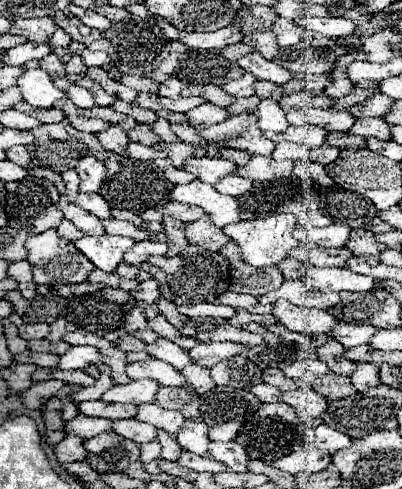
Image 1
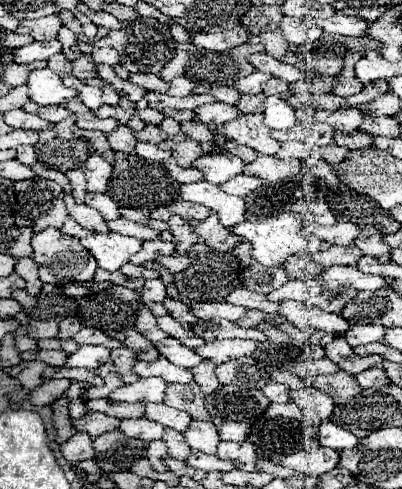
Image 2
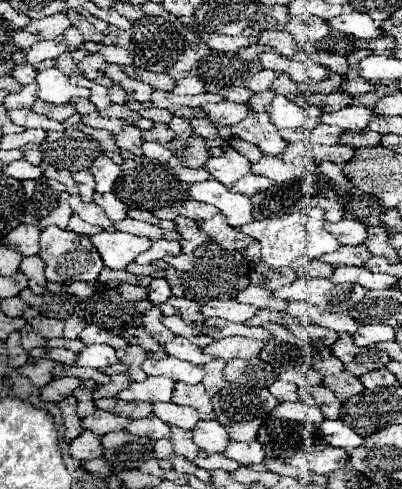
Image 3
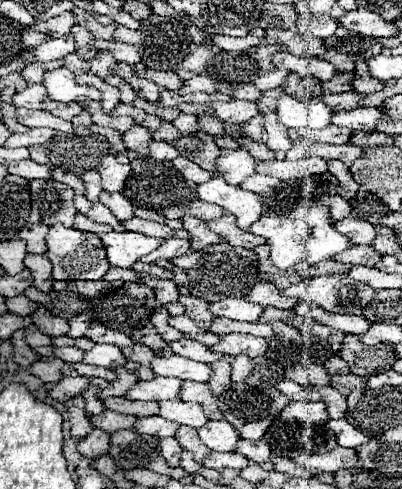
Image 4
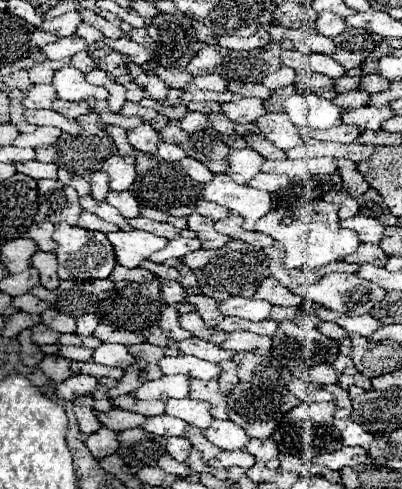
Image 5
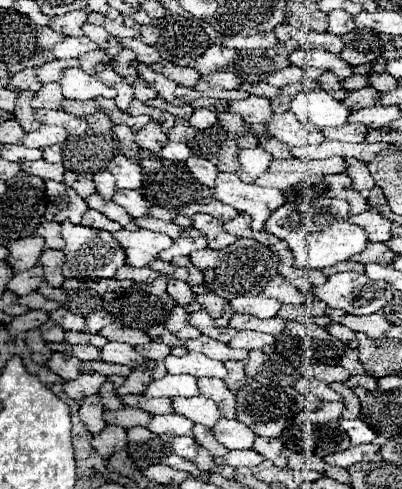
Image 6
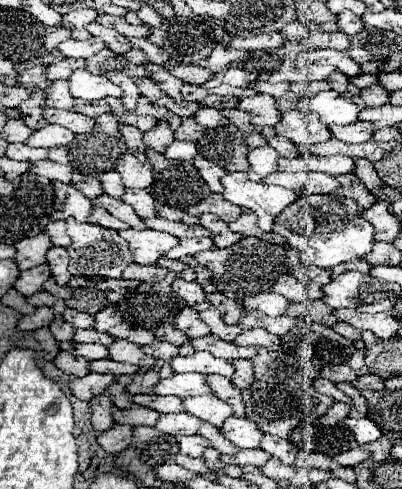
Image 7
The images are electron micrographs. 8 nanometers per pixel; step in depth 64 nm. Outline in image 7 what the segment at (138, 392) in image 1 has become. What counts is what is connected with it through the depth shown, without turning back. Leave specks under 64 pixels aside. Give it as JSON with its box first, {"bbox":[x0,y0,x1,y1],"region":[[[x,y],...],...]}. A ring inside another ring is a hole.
{"bbox":[154,374,208,398],"region":[[[172,374],[170,378],[160,380],[154,390],[154,394],[160,396],[178,396],[178,398],[188,398],[188,396],[200,396],[208,392],[208,386],[204,384],[202,374]]]}

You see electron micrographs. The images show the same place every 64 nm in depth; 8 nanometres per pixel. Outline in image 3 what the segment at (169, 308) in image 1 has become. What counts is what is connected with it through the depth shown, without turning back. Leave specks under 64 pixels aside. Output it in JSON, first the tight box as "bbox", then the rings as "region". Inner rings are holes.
{"bbox":[168,298,204,328],"region":[[[170,298],[168,300],[168,304],[172,304],[176,310],[178,310],[178,316],[186,322],[186,324],[190,324],[190,326],[196,326],[196,328],[200,328],[200,324],[204,322],[204,316],[202,316],[202,312],[200,312],[200,304],[198,302],[190,302],[190,300],[186,300],[186,298]]]}

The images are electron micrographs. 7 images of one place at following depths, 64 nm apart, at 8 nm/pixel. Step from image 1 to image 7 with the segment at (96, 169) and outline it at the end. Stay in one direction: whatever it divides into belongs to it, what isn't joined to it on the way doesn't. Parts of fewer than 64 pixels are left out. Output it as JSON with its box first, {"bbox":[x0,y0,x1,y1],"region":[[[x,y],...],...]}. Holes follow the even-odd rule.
{"bbox":[114,154,152,188],"region":[[[134,154],[120,156],[114,170],[120,174],[124,188],[148,188],[152,184],[152,166],[142,164]]]}

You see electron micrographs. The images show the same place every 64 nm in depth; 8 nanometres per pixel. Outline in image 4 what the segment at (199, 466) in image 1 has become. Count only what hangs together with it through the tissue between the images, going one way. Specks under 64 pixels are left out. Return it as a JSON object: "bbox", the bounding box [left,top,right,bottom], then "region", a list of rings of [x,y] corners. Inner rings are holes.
{"bbox":[202,452,250,470],"region":[[[212,452],[202,460],[202,464],[208,466],[208,468],[214,468],[214,470],[222,470],[222,468],[242,470],[250,464],[250,460],[236,454],[236,452]]]}

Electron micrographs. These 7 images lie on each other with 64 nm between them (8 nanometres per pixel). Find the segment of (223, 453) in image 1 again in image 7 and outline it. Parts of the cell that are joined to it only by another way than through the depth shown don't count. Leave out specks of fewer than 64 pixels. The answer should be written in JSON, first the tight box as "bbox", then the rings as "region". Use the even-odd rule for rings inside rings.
{"bbox":[260,436,296,464],"region":[[[264,436],[260,442],[260,448],[266,450],[270,456],[278,458],[282,464],[292,464],[296,460],[296,448],[284,440],[284,438],[276,438],[276,436]]]}

